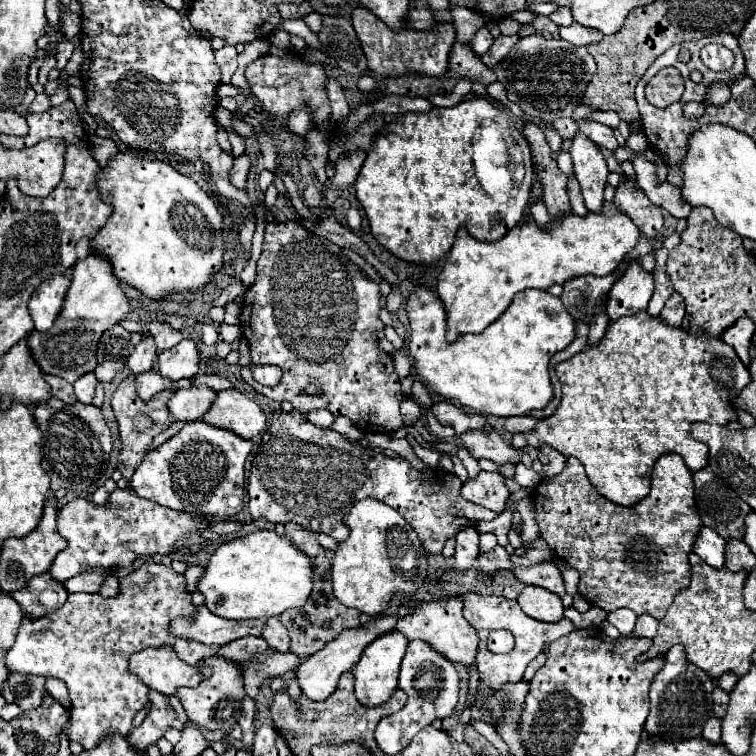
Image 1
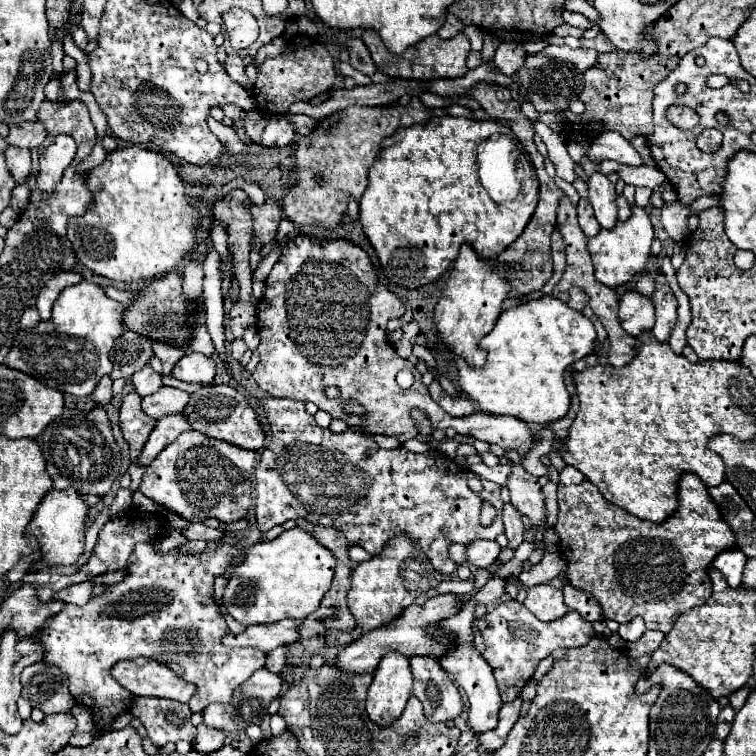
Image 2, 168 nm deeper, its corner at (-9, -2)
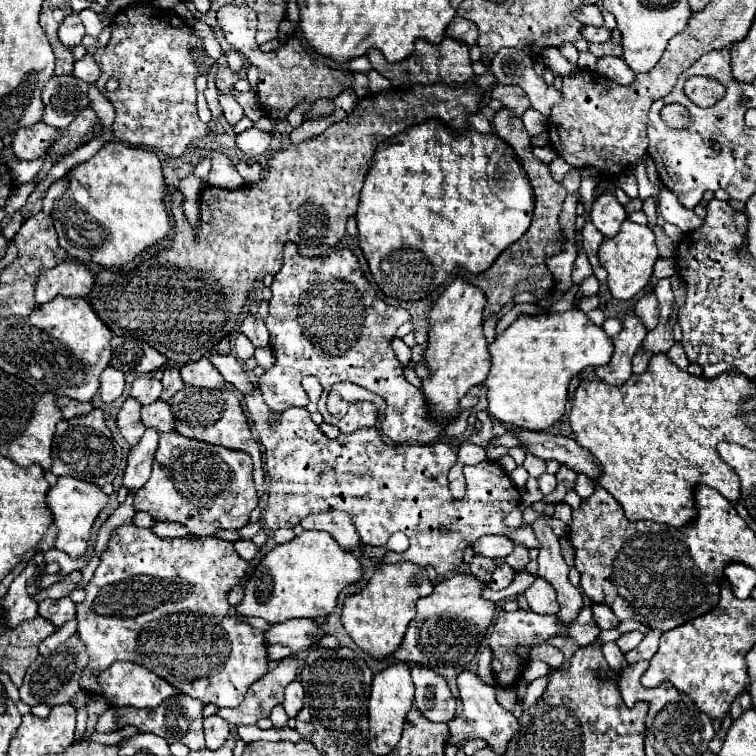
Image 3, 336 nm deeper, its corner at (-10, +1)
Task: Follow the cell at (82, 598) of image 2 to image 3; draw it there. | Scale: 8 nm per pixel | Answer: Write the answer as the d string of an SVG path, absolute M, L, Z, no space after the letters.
M70 597L64 599L46 599L38 605L38 615L46 617L54 627L62 627L66 621L70 621L76 613L76 605L72 603Z

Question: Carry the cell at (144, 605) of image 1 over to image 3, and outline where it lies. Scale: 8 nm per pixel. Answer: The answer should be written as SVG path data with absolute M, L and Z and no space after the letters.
M126 523L126 525L120 525L116 527L112 533L110 533L110 541L108 541L108 547L102 551L100 555L100 565L96 567L94 571L94 577L92 581L86 585L86 599L78 605L78 635L80 639L86 643L88 647L88 655L90 655L90 665L84 669L82 673L82 679L80 679L80 687L88 693L96 693L100 695L100 687L98 687L98 681L96 677L90 675L92 669L100 669L104 671L106 667L110 667L114 661L132 661L132 663L138 663L150 671L154 671L158 677L162 677L164 681L168 681L170 685L174 685L180 693L184 695L190 695L194 699L200 699L202 703L206 705L216 705L216 707L238 707L248 691L248 687L258 681L264 673L266 673L266 667L268 667L268 657L266 657L266 641L264 641L264 633L260 629L254 629L250 627L244 619L236 619L236 617L230 617L230 603L226 599L226 595L230 593L230 589L234 589L236 585L240 585L244 581L244 577L248 575L250 571L250 563L244 561L238 553L234 553L234 547L232 543L228 541L222 541L222 539L216 539L216 537L194 537L192 541L188 537L182 537L182 539L158 539L154 537L154 533L150 533L148 529L140 529L136 527L134 523Z

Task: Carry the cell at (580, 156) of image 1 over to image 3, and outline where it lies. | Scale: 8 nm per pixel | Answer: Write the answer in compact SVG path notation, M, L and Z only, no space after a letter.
M602 193L596 201L594 201L594 207L592 207L592 215L590 215L594 227L604 233L606 239L612 239L622 221L626 219L626 211L624 207L616 201L616 197L612 193Z

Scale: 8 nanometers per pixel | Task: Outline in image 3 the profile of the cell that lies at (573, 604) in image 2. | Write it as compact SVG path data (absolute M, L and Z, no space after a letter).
M592 605L592 613L594 613L594 621L598 623L600 629L614 629L620 625L618 617L614 617L612 609L606 605Z

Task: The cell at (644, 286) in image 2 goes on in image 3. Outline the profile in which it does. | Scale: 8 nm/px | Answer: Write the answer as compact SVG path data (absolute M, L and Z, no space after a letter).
M646 293L644 297L640 297L634 307L634 313L644 323L646 331L654 329L658 323L658 301L656 301L654 293Z

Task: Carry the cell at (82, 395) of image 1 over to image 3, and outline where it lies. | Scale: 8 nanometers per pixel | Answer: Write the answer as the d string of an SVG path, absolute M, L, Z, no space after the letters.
M108 367L106 371L102 371L102 377L100 377L100 397L102 401L114 401L122 395L124 391L124 383L126 383L126 377L122 371L114 369L114 367Z

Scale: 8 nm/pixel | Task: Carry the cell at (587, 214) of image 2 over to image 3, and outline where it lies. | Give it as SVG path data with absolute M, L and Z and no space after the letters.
M586 221L584 229L582 229L582 247L584 247L586 255L588 255L592 261L594 261L594 257L598 255L598 247L600 247L602 241L604 241L602 233L600 233L590 221Z

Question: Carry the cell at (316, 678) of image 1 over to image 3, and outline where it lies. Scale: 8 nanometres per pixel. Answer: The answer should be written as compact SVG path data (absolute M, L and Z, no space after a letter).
M454 575L436 585L436 591L418 601L418 615L410 621L396 659L412 665L468 667L478 653L494 617L496 603L482 597L486 583L472 575Z

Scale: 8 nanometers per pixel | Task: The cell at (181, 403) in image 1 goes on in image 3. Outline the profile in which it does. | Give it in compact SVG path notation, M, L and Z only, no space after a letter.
M146 429L138 445L130 449L128 465L126 465L124 479L122 479L122 485L128 491L142 489L142 485L150 479L150 469L152 469L156 447L158 447L158 433L154 429Z

